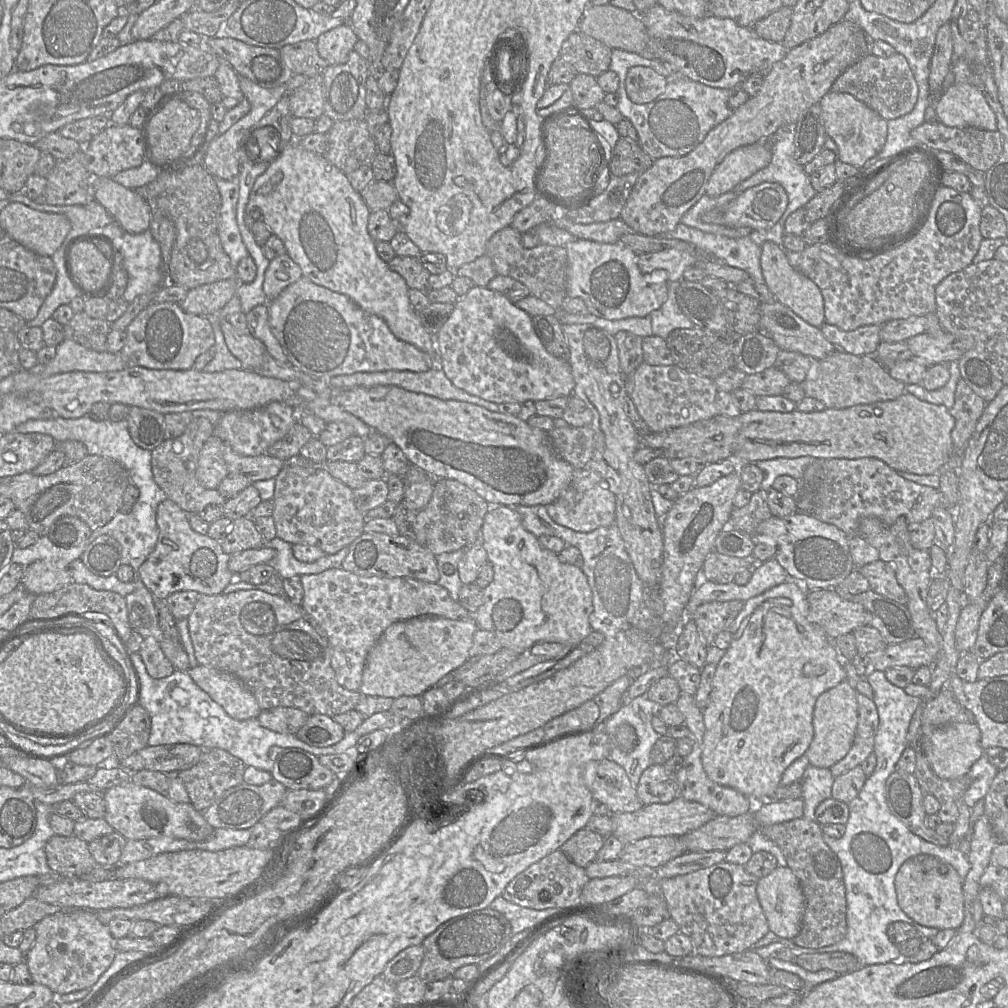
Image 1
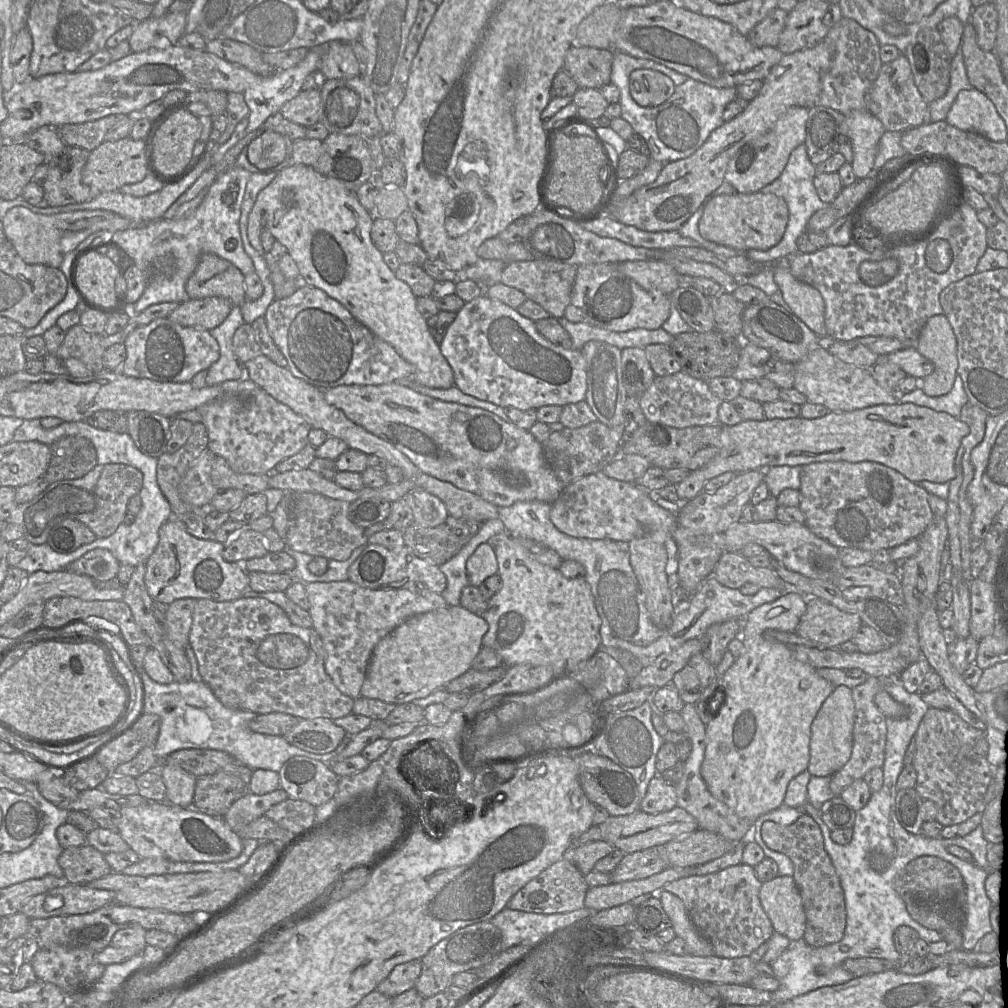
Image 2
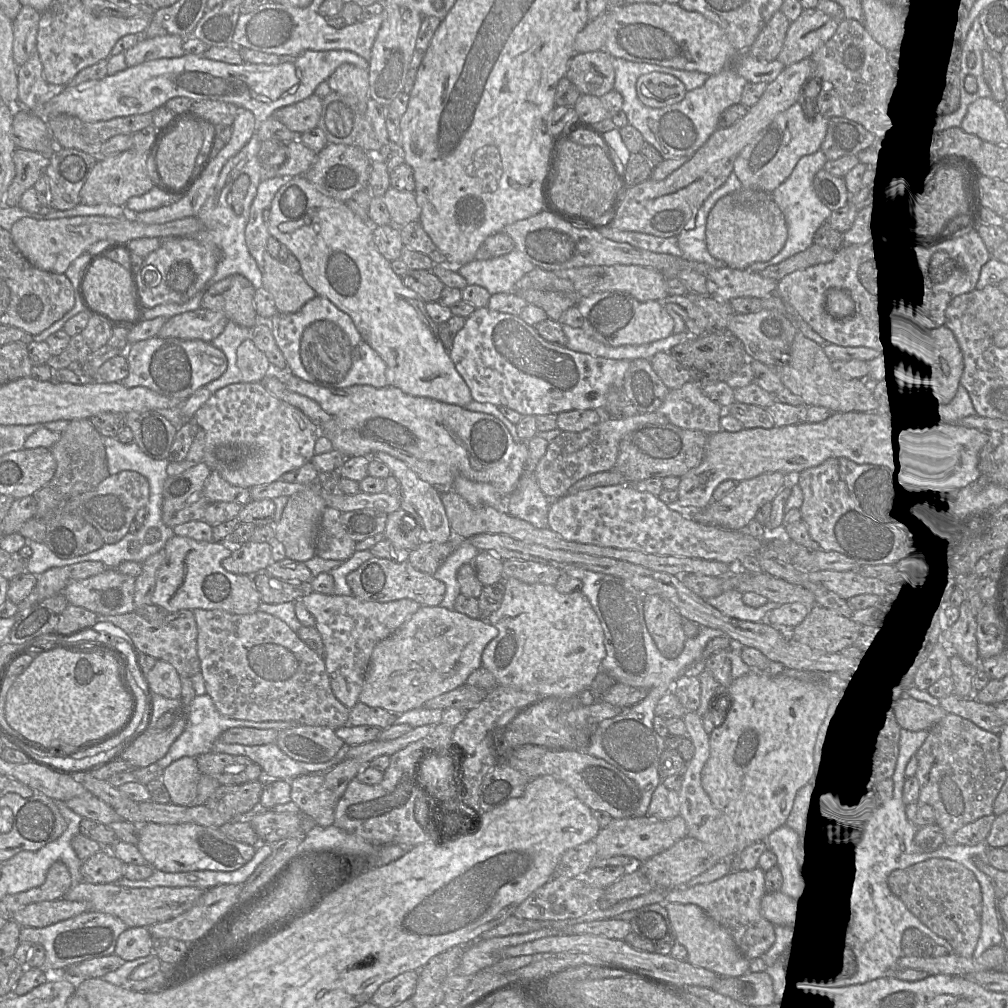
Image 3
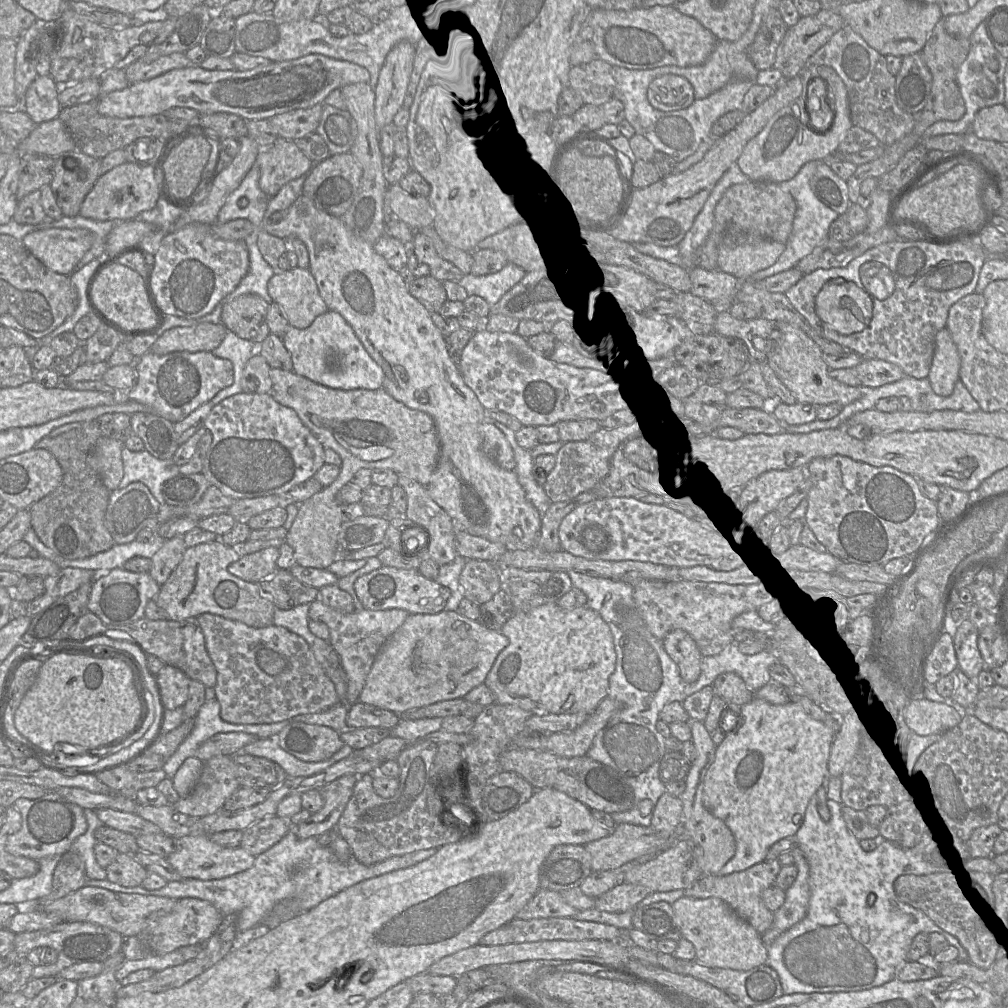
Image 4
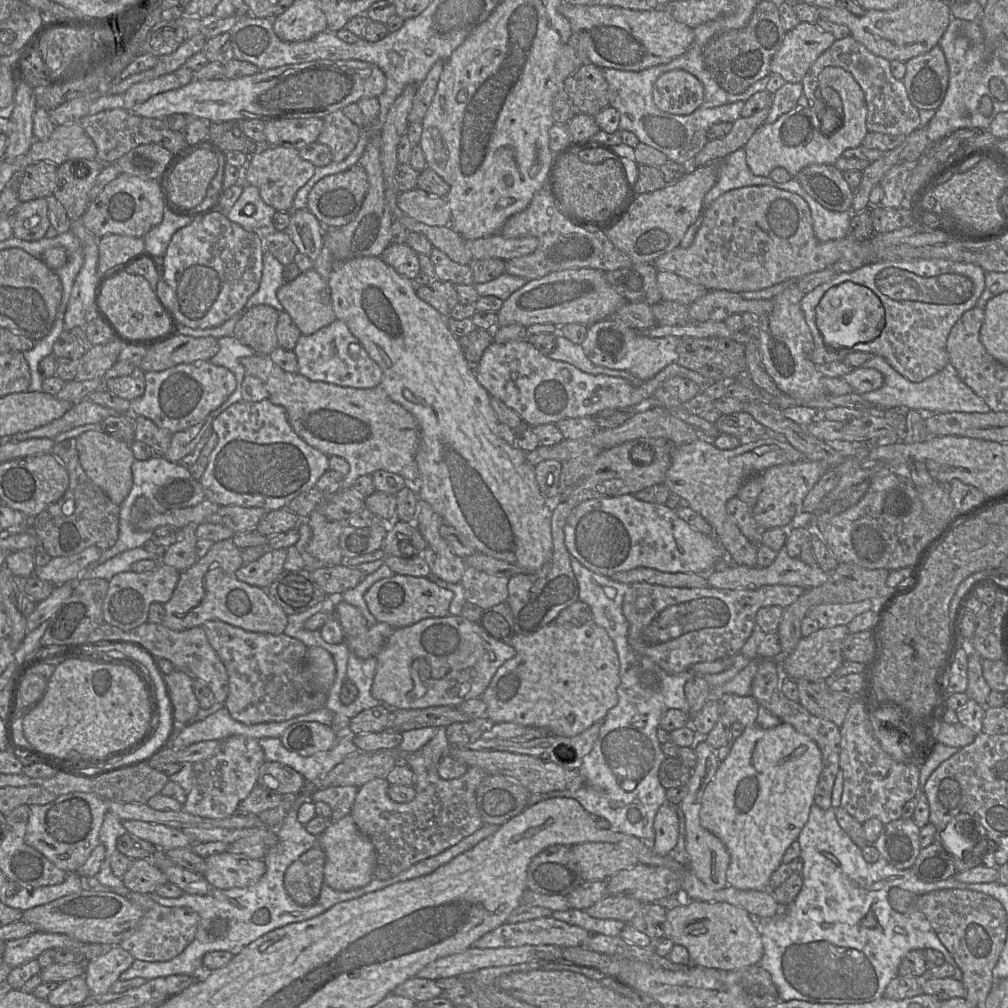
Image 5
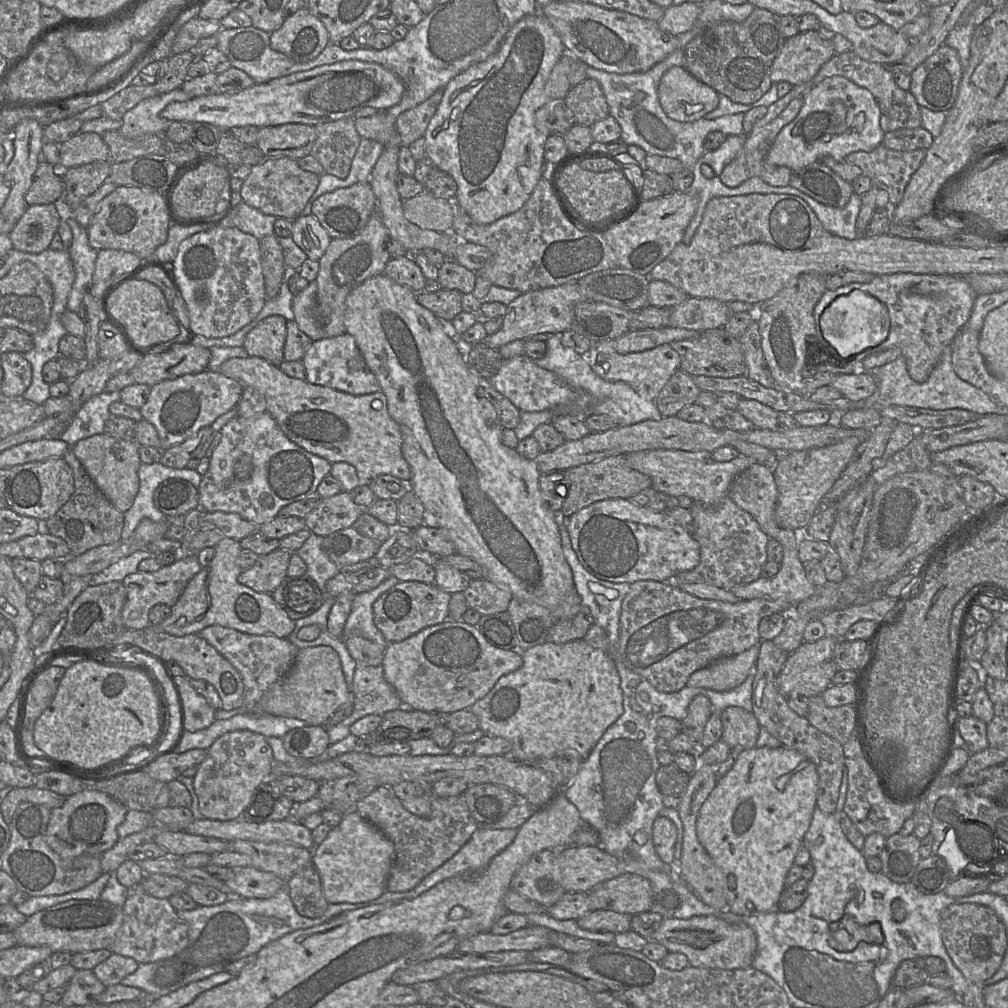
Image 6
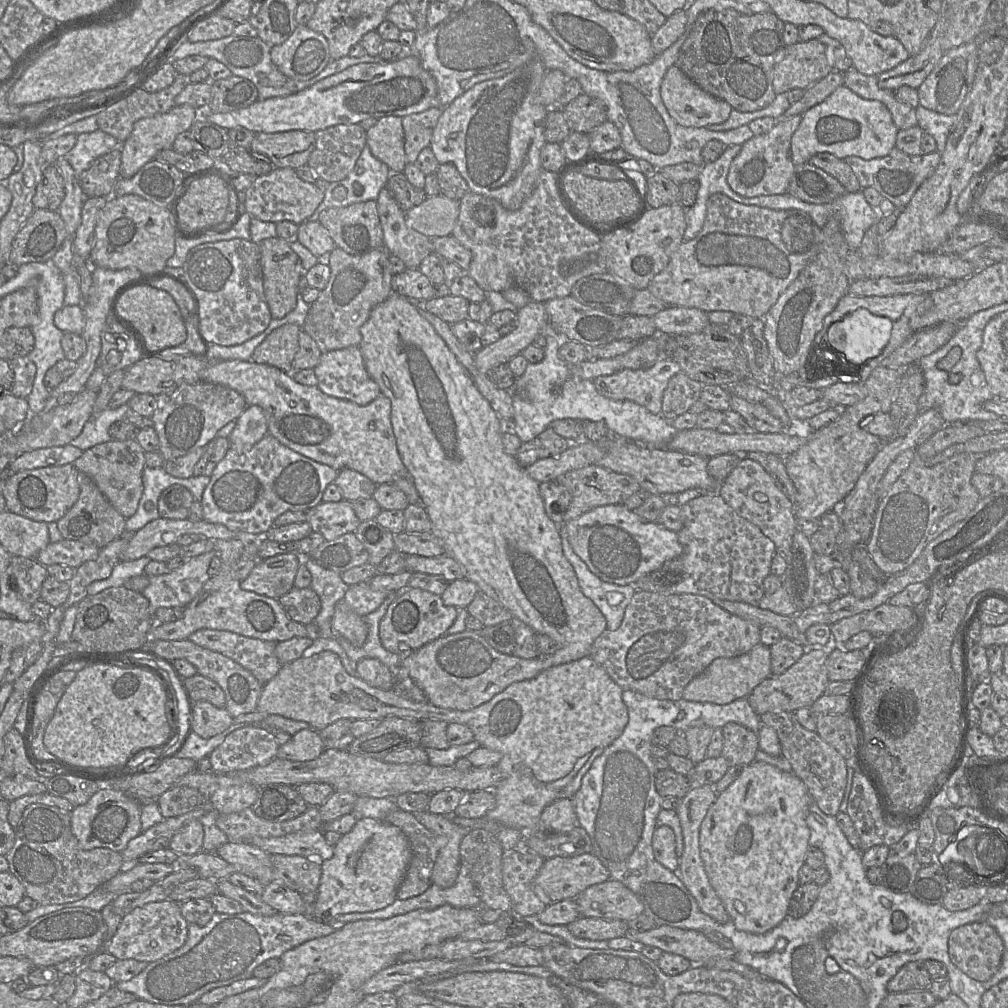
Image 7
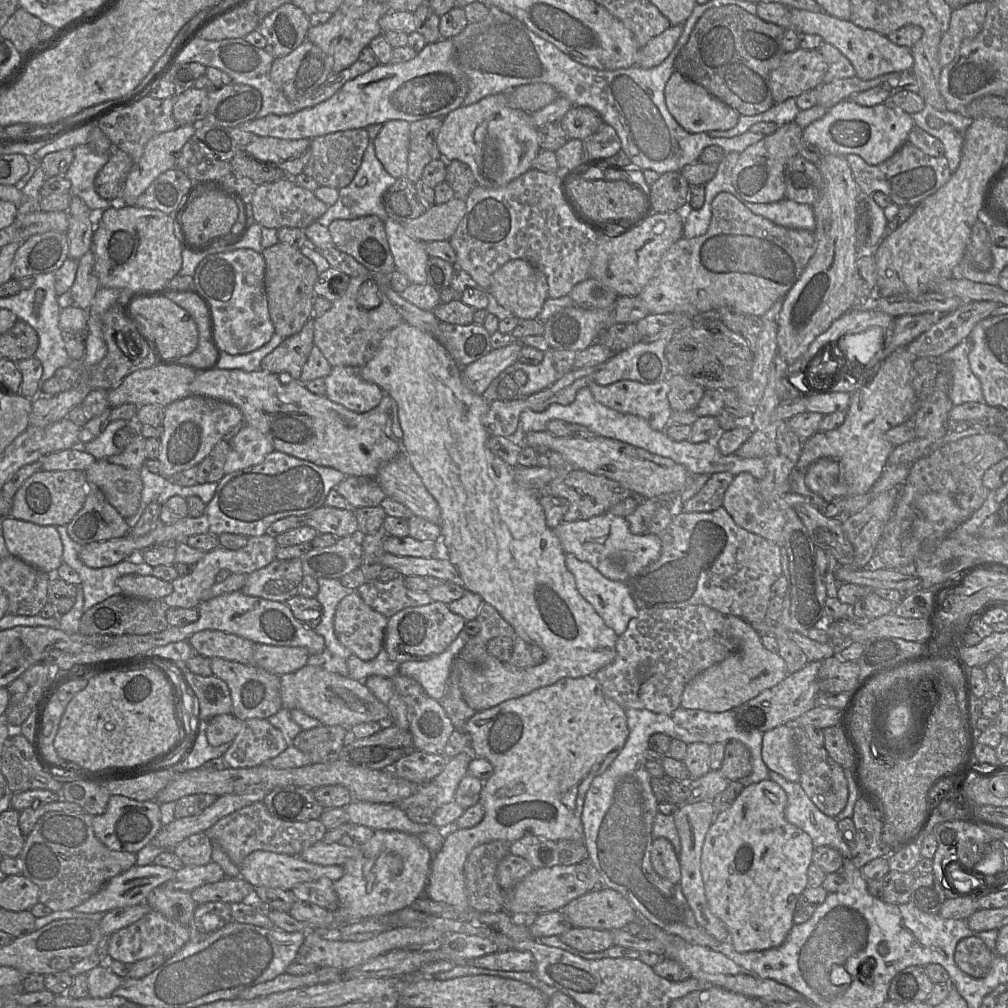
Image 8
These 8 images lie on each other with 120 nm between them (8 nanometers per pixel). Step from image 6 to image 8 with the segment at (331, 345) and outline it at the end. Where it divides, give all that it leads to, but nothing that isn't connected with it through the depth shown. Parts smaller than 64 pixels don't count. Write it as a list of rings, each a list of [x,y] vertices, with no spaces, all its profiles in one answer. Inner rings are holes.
[[[346,366],[332,367],[330,374],[324,378],[326,397],[345,408],[356,412],[365,413],[375,408],[382,400],[384,392],[374,383],[365,381],[359,374],[359,369]]]

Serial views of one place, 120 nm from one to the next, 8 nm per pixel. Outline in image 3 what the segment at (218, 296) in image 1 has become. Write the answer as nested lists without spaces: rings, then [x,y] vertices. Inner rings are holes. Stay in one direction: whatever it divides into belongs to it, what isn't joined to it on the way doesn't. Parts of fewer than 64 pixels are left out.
[[[199,308],[166,320],[158,337],[211,342],[225,329],[228,319],[221,313]]]

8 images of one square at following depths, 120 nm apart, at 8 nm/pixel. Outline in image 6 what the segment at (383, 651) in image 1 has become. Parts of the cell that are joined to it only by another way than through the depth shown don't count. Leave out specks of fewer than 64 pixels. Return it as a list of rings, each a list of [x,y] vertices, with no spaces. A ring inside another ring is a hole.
[[[445,621],[409,638],[389,643],[382,667],[385,680],[412,710],[451,713],[469,709],[485,697],[499,678],[521,668],[522,656],[490,644],[477,626]]]

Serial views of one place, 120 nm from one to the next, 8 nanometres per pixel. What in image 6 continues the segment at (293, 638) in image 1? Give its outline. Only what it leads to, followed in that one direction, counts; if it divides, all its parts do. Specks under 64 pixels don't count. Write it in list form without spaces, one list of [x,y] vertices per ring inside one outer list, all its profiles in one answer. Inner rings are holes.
[[[212,625],[199,635],[225,657],[240,673],[244,684],[243,707],[246,713],[258,711],[258,702],[275,682],[282,679],[292,667],[298,648],[287,638],[252,635],[233,628]]]

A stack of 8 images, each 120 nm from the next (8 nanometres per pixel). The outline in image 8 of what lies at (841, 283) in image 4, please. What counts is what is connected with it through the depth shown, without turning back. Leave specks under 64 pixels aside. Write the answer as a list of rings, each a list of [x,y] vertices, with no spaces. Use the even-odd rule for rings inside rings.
[[[873,326],[856,334],[844,335],[835,345],[833,345],[833,347],[836,346],[839,348],[849,361],[856,362],[856,364],[859,361],[862,366],[865,366],[874,358],[883,343],[883,339],[883,329],[879,326]]]

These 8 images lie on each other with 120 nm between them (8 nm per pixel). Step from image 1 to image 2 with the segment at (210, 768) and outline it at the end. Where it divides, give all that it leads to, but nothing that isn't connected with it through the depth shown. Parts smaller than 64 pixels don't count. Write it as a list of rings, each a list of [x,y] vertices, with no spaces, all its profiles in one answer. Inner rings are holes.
[[[236,764],[212,775],[197,777],[192,808],[222,818],[236,800],[251,793],[253,771],[243,764]]]

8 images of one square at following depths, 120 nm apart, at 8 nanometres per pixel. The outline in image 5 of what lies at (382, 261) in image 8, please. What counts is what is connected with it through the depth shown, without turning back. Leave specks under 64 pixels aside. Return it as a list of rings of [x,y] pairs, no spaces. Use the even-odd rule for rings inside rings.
[[[356,164],[346,171],[320,179],[309,192],[306,209],[317,218],[325,229],[339,228],[350,223],[356,217],[368,188],[367,174],[360,164]]]

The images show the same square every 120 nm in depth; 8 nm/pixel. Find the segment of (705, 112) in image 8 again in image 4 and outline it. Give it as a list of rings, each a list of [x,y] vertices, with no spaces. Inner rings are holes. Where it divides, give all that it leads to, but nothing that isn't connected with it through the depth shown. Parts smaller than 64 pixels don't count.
[[[666,74],[651,81],[647,89],[649,103],[660,111],[688,108],[694,101],[694,89],[684,77]]]

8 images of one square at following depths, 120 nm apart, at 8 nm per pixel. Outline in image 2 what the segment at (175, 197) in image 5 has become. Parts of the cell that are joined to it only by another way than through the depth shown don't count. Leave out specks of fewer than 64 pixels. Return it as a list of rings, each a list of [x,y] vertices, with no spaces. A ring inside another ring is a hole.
[[[177,111],[155,131],[151,156],[155,167],[166,178],[181,176],[193,162],[193,149],[201,135],[201,123],[187,111]]]

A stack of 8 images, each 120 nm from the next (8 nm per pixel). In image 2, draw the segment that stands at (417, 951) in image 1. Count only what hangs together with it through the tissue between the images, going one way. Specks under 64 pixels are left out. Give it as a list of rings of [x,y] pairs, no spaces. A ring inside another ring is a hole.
[[[415,959],[396,965],[376,987],[380,993],[391,998],[413,988],[421,974],[421,960]]]

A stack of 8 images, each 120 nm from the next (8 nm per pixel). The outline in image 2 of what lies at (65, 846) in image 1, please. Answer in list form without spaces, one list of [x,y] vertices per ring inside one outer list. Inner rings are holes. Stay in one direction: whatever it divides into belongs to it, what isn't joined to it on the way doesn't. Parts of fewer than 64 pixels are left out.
[[[88,844],[64,848],[58,863],[68,884],[89,884],[112,872],[104,855]]]

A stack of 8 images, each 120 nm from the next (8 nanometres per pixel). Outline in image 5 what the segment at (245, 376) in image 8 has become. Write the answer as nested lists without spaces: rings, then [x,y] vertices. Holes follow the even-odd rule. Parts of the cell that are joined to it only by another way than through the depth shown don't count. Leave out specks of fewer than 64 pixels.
[[[259,354],[241,358],[240,363],[246,374],[257,377],[264,383],[270,402],[285,408],[292,429],[301,439],[327,456],[339,456],[348,462],[349,473],[344,476],[341,489],[352,487],[358,477],[372,475],[378,470],[398,474],[410,481],[418,480],[416,453],[420,442],[419,424],[410,412],[389,398],[381,385],[359,389],[312,381],[299,373],[284,371],[268,356]]]

